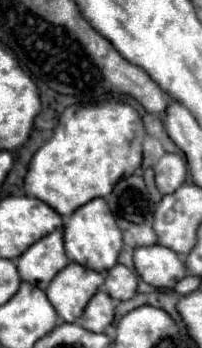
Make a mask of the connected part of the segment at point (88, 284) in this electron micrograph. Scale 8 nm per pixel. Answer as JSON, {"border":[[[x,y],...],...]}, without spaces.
{"border":[[[69,263],[47,287],[47,297],[57,315],[67,323],[73,323],[83,315],[91,295],[103,285],[103,275],[77,263]]]}

